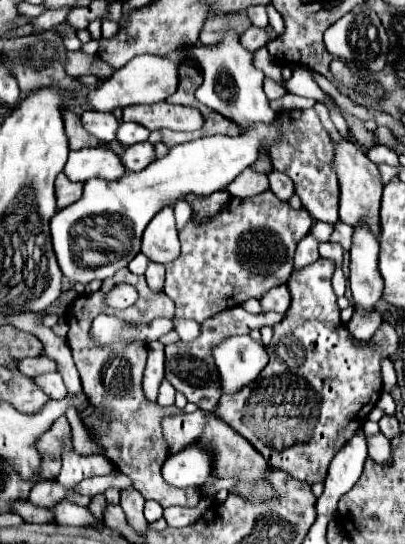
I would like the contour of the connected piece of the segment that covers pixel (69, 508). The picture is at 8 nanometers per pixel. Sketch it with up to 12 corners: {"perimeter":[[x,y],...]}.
{"perimeter":[[67,500],[51,508],[57,524],[65,526],[105,526]]}

